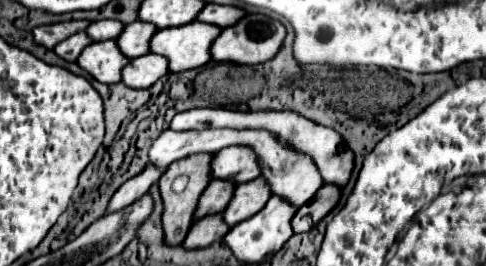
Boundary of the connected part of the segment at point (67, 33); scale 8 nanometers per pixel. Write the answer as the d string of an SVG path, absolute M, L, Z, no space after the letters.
M70 20L70 22L58 22L58 24L48 24L48 26L38 26L32 30L36 44L42 44L46 48L54 48L62 40L70 38L76 32L86 30L90 26L90 20Z

